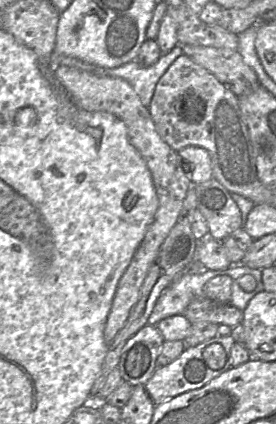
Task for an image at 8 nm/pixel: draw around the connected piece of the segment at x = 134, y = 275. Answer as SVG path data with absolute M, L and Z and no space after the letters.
M64 65L53 67L53 74L76 106L89 112L108 112L123 121L127 128L130 143L146 162L158 196L159 206L154 220L148 226L143 240L117 284L104 327L104 339L109 345L124 327L130 312L137 303L147 272L155 261L165 238L176 224L186 193L192 186L192 182L182 168L177 151L173 150L160 137L148 108L142 104L139 96L126 80L118 77L97 75L76 67Z

